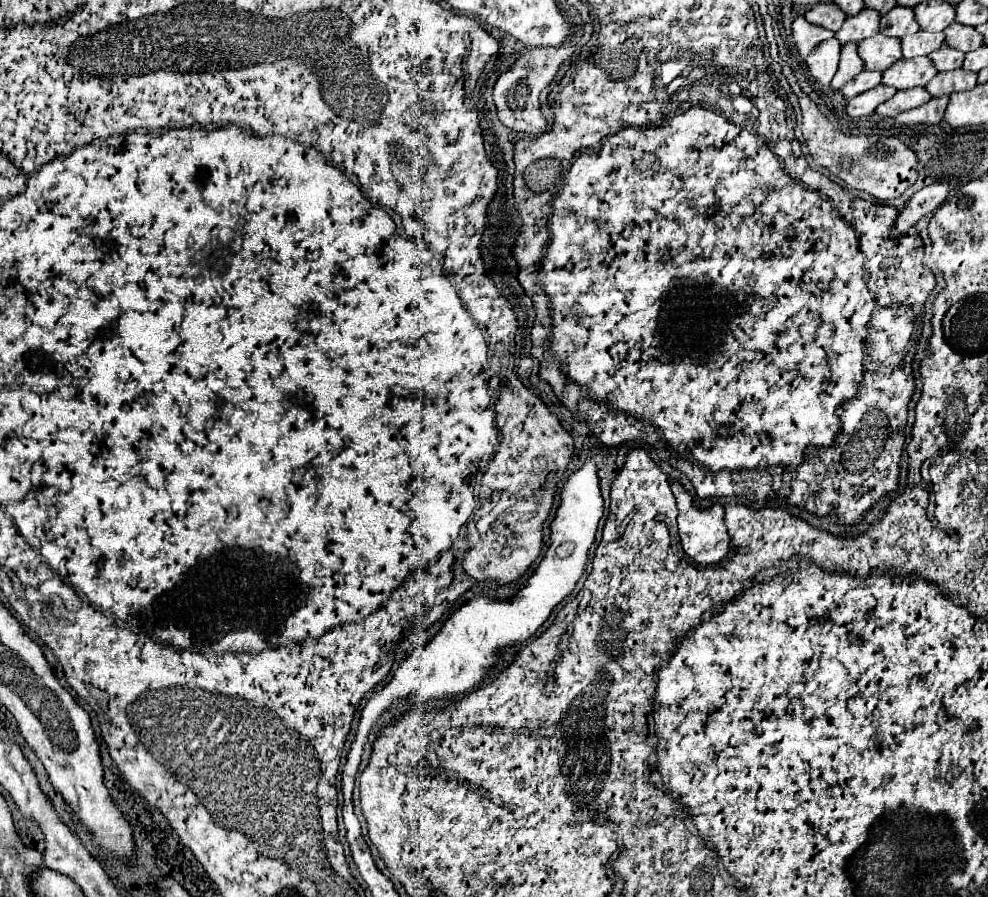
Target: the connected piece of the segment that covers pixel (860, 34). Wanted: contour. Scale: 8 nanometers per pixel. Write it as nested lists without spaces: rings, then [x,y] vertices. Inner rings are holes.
[[[864,8],[860,14],[846,18],[844,26],[836,32],[836,38],[840,40],[840,44],[846,44],[846,42],[858,44],[864,38],[878,34],[878,22],[880,22],[880,14],[876,10]]]

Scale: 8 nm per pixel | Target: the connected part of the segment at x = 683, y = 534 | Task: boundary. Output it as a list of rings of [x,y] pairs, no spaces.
[[[670,480],[672,494],[676,496],[678,504],[678,534],[684,552],[698,564],[716,564],[720,562],[728,550],[730,550],[730,534],[724,522],[724,508],[720,504],[712,504],[710,508],[698,508],[690,496],[690,492],[684,490],[684,486],[678,480]]]

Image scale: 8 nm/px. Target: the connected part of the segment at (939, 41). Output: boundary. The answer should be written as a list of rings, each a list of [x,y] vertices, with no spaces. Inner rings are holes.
[[[916,32],[902,38],[902,54],[904,58],[928,56],[944,44],[944,32]],[[910,52],[910,54],[906,54]]]

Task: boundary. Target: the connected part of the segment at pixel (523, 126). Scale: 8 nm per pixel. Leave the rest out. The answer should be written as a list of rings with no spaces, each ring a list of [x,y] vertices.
[[[568,46],[532,48],[524,56],[520,56],[518,62],[508,72],[500,74],[500,78],[494,84],[494,102],[498,108],[498,118],[504,126],[508,126],[510,130],[526,132],[526,134],[534,134],[534,136],[542,134],[546,130],[546,120],[547,129],[553,126],[555,115],[549,108],[548,95],[563,78],[567,70],[567,64],[564,62],[570,58],[570,54],[572,54],[572,50]]]

